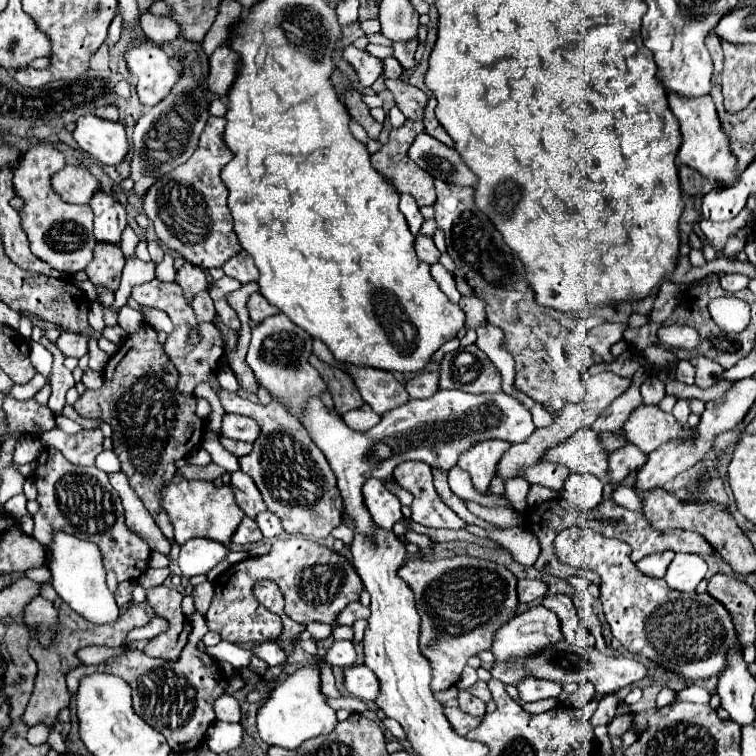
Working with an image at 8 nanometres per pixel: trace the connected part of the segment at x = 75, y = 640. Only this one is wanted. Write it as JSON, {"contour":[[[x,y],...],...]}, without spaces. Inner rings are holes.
{"contour":[[[62,603],[60,605],[60,633],[56,635],[56,641],[54,641],[56,645],[44,649],[44,647],[36,645],[36,641],[32,639],[30,647],[28,647],[32,659],[38,663],[38,675],[36,675],[36,683],[34,683],[34,693],[32,693],[30,703],[24,711],[24,723],[28,727],[34,727],[38,723],[54,727],[58,723],[58,711],[68,707],[68,687],[66,687],[66,677],[64,675],[82,665],[82,661],[76,659],[78,649],[88,647],[88,645],[106,645],[106,647],[122,645],[130,629],[142,627],[148,621],[150,619],[140,605],[130,605],[128,611],[118,617],[118,621],[108,623],[108,625],[92,625],[84,617],[80,617],[76,611],[72,611],[66,603]]]}

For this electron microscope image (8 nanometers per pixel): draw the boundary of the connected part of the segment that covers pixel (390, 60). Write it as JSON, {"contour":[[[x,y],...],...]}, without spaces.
{"contour":[[[386,57],[384,59],[384,75],[388,79],[400,79],[402,73],[404,73],[404,69],[400,67],[400,63],[394,57]]]}

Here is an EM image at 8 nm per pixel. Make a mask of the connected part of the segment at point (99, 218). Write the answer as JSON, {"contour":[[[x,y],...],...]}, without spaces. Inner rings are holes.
{"contour":[[[96,191],[90,201],[94,211],[94,237],[102,243],[118,243],[120,235],[126,227],[126,211],[124,207],[110,195]]]}

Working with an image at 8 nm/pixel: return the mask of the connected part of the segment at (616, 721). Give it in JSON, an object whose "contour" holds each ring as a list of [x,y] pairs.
{"contour":[[[624,713],[624,715],[618,715],[618,717],[612,719],[612,723],[608,725],[608,733],[620,737],[620,735],[626,733],[630,727],[632,727],[632,715],[626,715],[626,713]]]}

